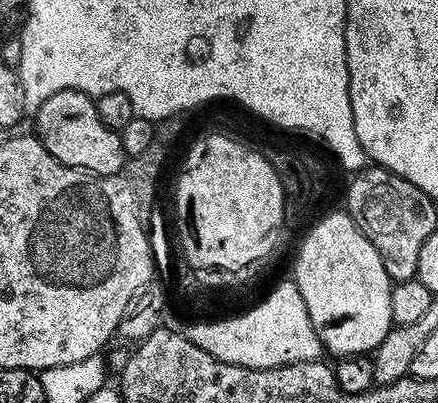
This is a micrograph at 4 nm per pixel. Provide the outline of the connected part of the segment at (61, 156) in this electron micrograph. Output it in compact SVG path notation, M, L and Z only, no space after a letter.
M74 89L63 91L59 95L51 95L47 103L43 103L37 110L36 136L47 147L50 155L59 163L76 169L86 169L92 173L120 174L121 169L127 162L124 143L121 141L121 133L118 130L107 127L97 110L97 102L94 98L88 97L85 93L76 93Z

